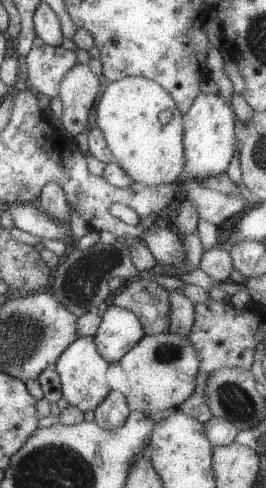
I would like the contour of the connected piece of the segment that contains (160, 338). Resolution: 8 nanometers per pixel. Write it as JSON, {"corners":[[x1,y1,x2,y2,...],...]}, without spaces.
{"corners":[[167,331,145,335,119,359,119,366,123,368,131,388,125,398,127,408,130,412,142,412,147,416,150,412,176,408,193,394,199,358,187,336]]}

